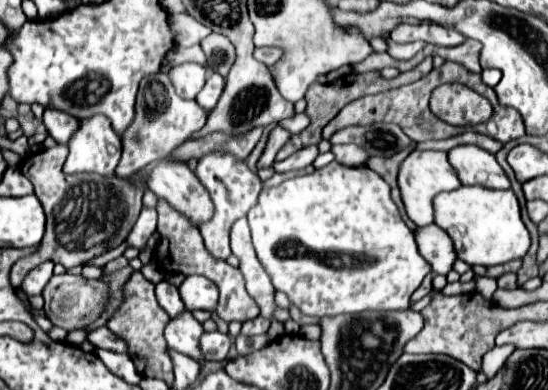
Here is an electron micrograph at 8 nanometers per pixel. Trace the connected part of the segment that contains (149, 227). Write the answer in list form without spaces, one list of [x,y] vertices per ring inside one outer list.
[[[143,207],[133,231],[127,237],[129,247],[141,249],[147,243],[147,239],[155,233],[155,229],[157,229],[157,211],[153,207]]]

